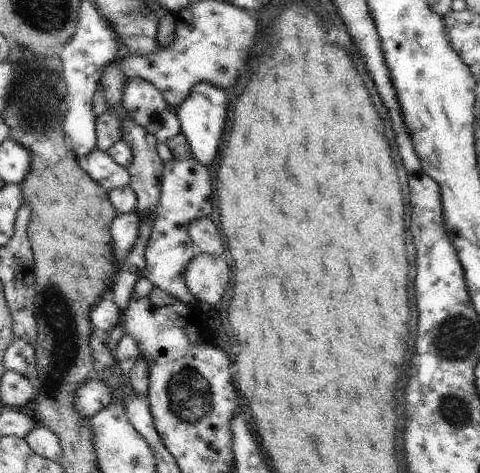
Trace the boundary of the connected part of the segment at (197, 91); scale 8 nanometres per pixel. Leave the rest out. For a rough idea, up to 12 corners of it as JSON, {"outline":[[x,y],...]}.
{"outline":[[197,84],[177,108],[189,155],[210,166],[220,150],[228,96]]}

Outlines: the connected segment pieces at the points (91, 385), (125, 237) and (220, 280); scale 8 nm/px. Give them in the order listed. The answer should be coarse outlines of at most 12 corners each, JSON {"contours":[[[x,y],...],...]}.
{"contours":[[[92,378],[77,392],[75,407],[92,417],[115,394],[106,381]],[[136,210],[117,214],[111,224],[115,272],[136,242]],[[198,253],[185,283],[198,303],[214,306],[228,288],[222,258]]]}

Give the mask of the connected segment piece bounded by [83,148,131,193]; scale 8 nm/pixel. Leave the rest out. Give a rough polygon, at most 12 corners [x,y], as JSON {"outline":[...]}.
{"outline":[[96,148],[84,169],[107,193],[131,184],[129,169]]}

